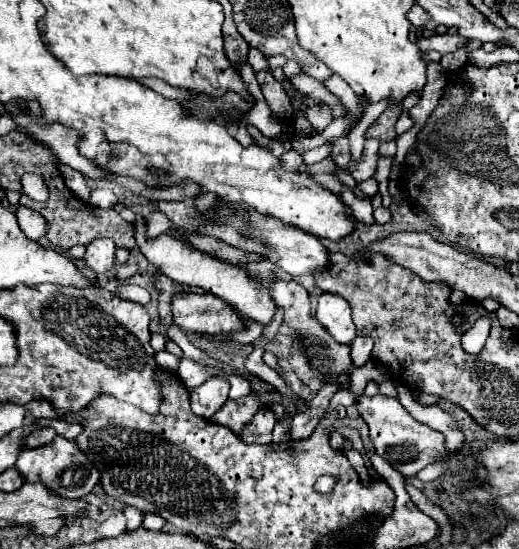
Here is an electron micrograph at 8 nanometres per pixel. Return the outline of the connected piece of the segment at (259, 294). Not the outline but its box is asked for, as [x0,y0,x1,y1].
[136,216,276,322]

